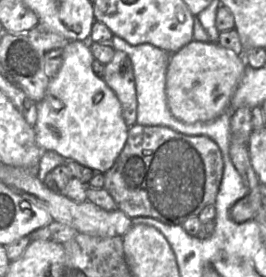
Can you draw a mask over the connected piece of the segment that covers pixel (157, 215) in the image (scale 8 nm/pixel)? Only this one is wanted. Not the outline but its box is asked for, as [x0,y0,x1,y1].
[104,124,223,225]

